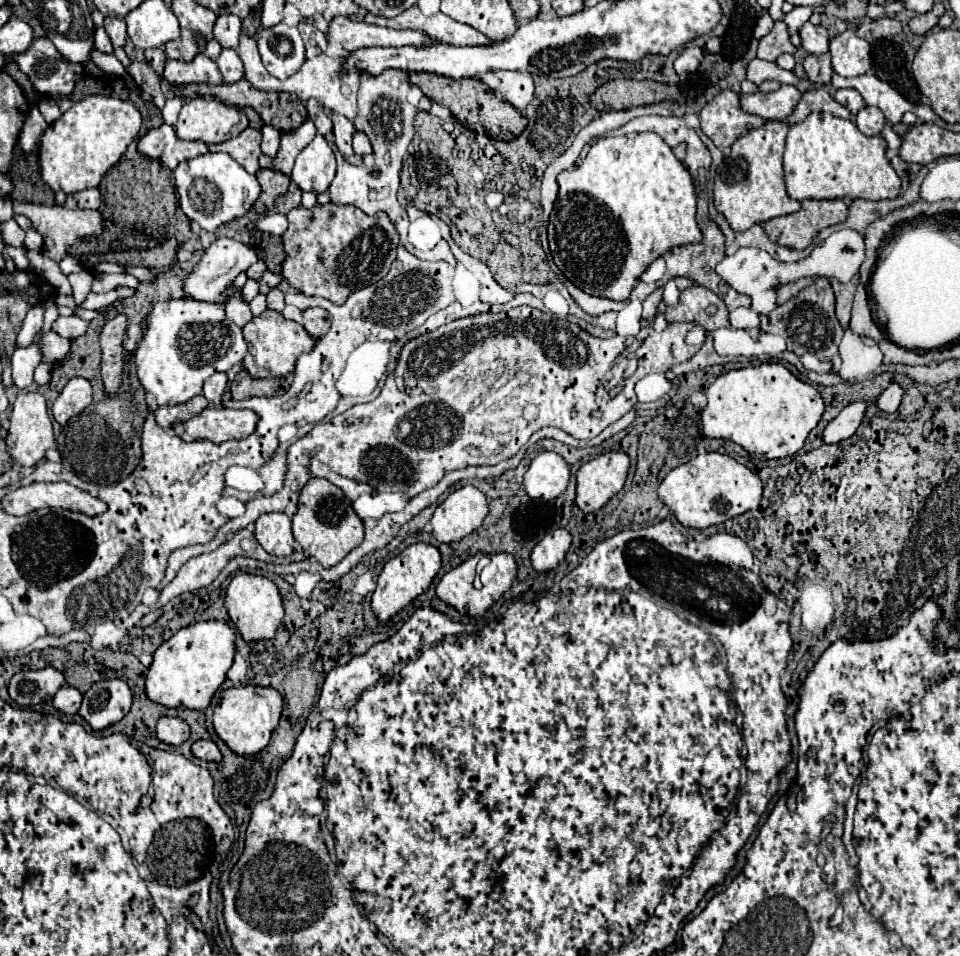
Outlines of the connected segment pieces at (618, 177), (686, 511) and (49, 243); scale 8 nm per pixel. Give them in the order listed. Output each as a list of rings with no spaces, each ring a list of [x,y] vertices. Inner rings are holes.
[[[643,132],[643,134],[633,134],[633,136],[607,136],[607,138],[599,138],[589,154],[585,156],[585,160],[575,166],[571,172],[563,170],[557,176],[557,184],[559,184],[559,196],[555,200],[553,206],[553,216],[549,216],[549,248],[551,248],[551,256],[553,262],[557,264],[557,268],[583,292],[591,294],[591,296],[605,296],[611,300],[627,300],[633,286],[639,282],[639,276],[647,270],[647,266],[667,254],[669,250],[673,250],[675,246],[683,246],[683,244],[693,244],[693,242],[701,242],[701,230],[695,222],[695,188],[693,188],[693,180],[691,174],[683,168],[683,164],[675,158],[673,150],[665,144],[665,140],[661,140],[661,136],[657,136],[655,132]]]
[[[705,452],[673,468],[659,486],[659,498],[685,528],[707,528],[753,510],[761,502],[763,482],[747,466],[719,452]]]
[[[13,200],[13,212],[15,214],[23,214],[31,220],[33,228],[43,236],[45,244],[43,244],[43,256],[59,262],[61,258],[67,256],[67,248],[73,246],[77,240],[85,238],[85,236],[93,236],[99,234],[103,230],[103,218],[99,214],[99,210],[69,210],[65,206],[45,206],[45,204],[33,204],[33,202],[19,202]]]

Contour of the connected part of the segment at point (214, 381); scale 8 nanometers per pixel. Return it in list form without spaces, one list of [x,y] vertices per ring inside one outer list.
[[[217,372],[209,380],[205,380],[203,396],[209,400],[209,404],[221,404],[221,396],[223,396],[225,386],[227,386],[227,376],[223,372]]]

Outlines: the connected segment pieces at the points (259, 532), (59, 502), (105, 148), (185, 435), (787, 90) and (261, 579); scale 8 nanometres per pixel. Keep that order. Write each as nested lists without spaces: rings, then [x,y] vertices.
[[[283,512],[261,514],[255,522],[255,538],[269,554],[289,556],[295,548],[295,538],[291,534],[291,518]]]
[[[33,482],[21,486],[1,498],[3,510],[13,516],[25,516],[39,508],[67,508],[83,512],[87,516],[97,516],[107,510],[107,504],[91,496],[85,490],[79,490],[67,482]]]
[[[89,96],[75,102],[41,136],[37,154],[45,184],[51,190],[63,190],[69,194],[99,186],[105,172],[119,162],[127,146],[139,138],[139,128],[141,114],[131,102],[105,96]]]
[[[205,408],[201,414],[173,424],[173,430],[183,442],[211,440],[221,444],[225,440],[247,438],[255,430],[257,420],[259,416],[253,410]]]
[[[781,84],[779,90],[769,94],[763,94],[763,92],[755,92],[751,96],[741,94],[741,108],[765,120],[767,118],[785,120],[793,114],[793,108],[799,104],[801,96],[803,96],[803,90],[799,90],[797,86]]]
[[[239,572],[233,576],[227,596],[225,596],[225,608],[229,610],[229,618],[235,622],[237,630],[241,632],[245,642],[257,642],[257,640],[269,640],[275,636],[275,630],[279,628],[283,620],[283,602],[279,596],[279,590],[273,580],[265,576],[245,574]]]

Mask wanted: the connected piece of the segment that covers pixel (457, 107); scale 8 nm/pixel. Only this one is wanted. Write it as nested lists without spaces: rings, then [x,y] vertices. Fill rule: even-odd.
[[[411,72],[409,82],[419,86],[429,100],[433,100],[433,102],[441,104],[443,108],[451,110],[451,114],[461,124],[465,124],[469,130],[475,130],[479,134],[487,134],[489,138],[513,140],[527,126],[527,120],[519,114],[519,110],[513,104],[509,104],[505,100],[497,100],[495,94],[477,78],[453,80],[453,78],[437,76],[437,74],[429,74],[429,72]]]

